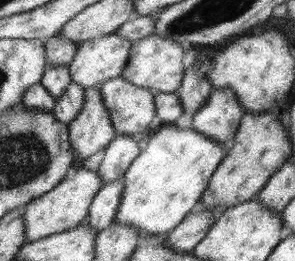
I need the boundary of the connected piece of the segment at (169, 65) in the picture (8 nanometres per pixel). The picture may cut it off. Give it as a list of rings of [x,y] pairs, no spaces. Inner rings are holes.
[[[152,33],[138,41],[133,41],[128,62],[121,76],[130,80],[132,84],[152,90],[154,93],[175,93],[185,75],[184,64],[182,64],[184,52],[181,44]]]

